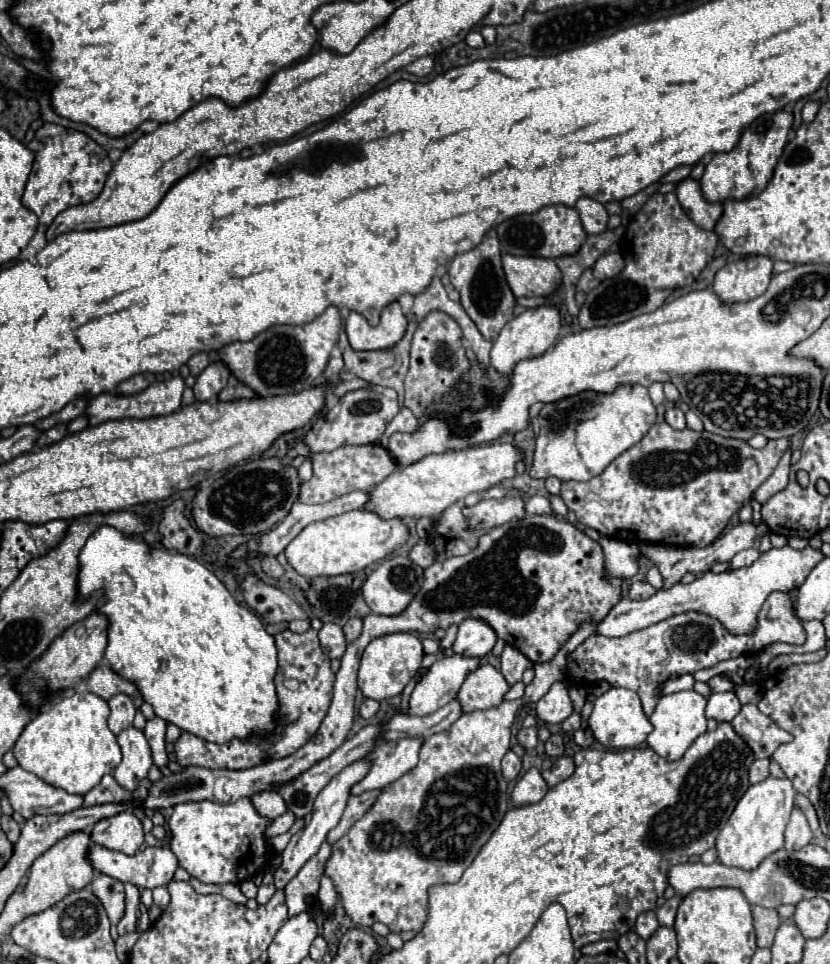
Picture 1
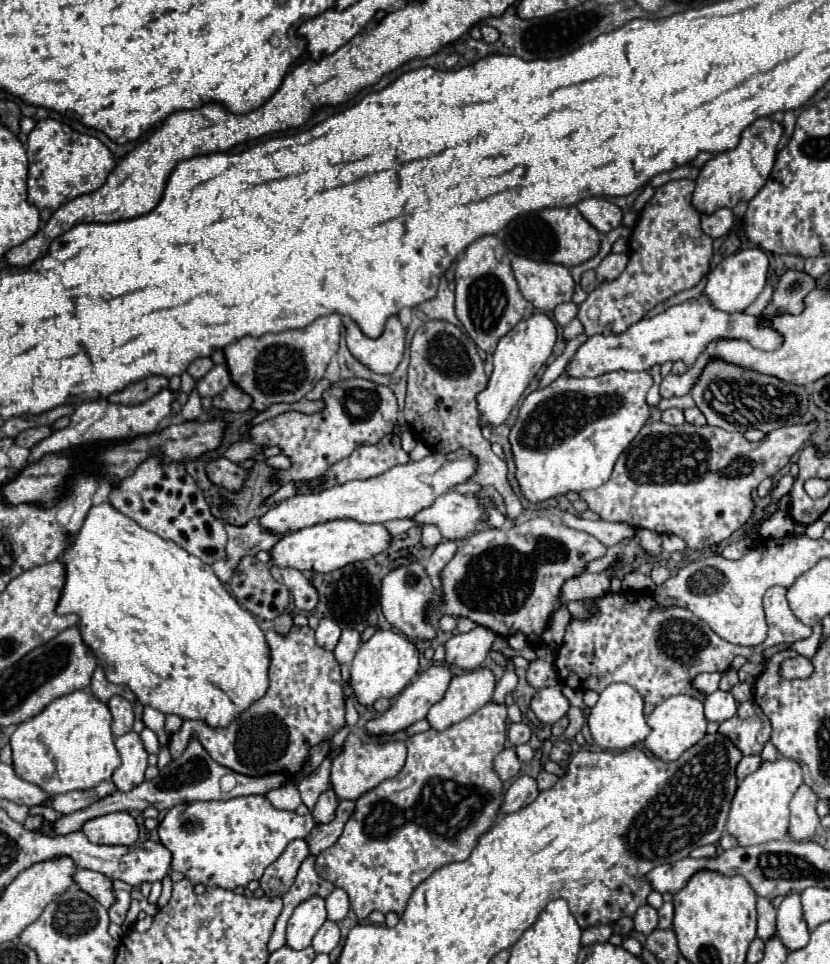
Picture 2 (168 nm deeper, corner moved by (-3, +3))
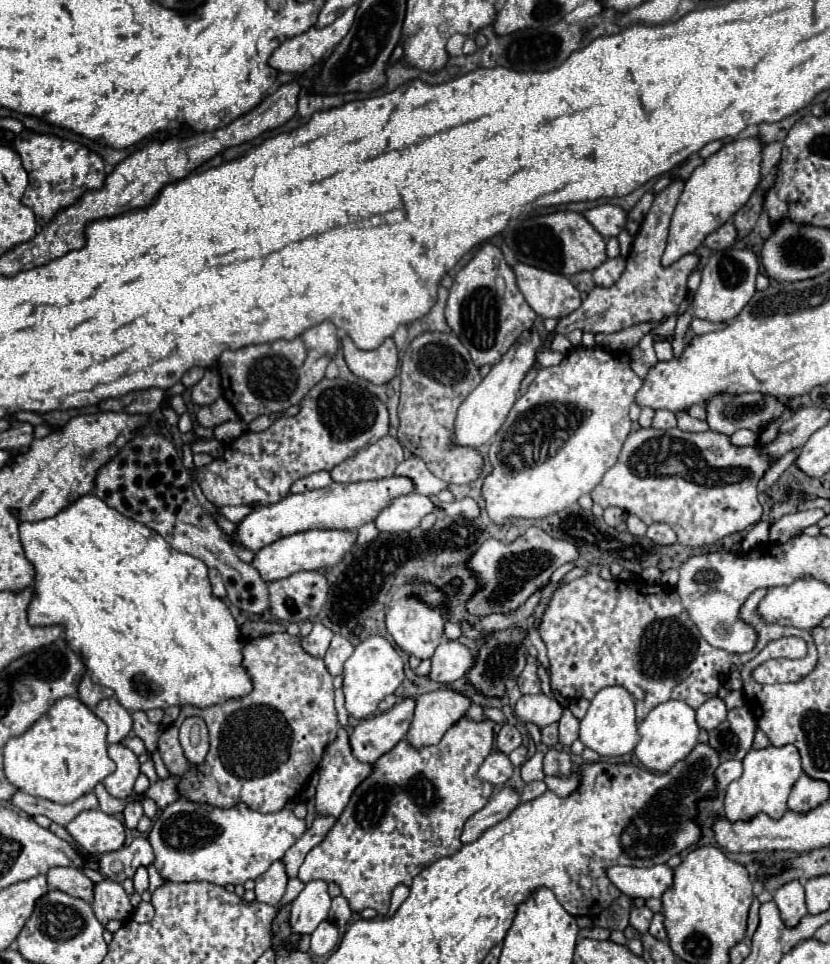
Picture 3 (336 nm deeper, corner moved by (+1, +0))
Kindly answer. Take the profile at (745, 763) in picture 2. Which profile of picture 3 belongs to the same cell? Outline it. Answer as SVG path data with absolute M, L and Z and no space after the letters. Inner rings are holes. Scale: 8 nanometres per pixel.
M725 760L721 762L721 766L717 768L715 776L717 776L717 786L719 790L725 790L733 780L737 780L743 774L743 764L739 760Z

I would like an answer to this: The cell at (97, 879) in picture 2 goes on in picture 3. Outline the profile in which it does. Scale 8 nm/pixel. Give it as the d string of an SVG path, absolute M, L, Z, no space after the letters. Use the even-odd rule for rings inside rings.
M51 868L51 872L47 872L47 882L49 882L49 888L55 888L55 890L61 890L69 896L93 902L95 884L81 870Z

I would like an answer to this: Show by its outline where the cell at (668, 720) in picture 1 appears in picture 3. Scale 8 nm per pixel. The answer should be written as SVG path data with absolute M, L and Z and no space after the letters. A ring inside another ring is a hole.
M681 700L663 702L645 716L645 720L639 724L639 734L641 742L635 746L635 756L649 770L667 772L675 762L683 760L697 746L699 726L695 722L695 710Z

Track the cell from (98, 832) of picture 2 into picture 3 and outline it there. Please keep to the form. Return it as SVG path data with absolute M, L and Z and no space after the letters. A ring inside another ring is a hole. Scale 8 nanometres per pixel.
M101 810L81 812L67 824L67 832L87 854L113 852L125 844L123 822Z

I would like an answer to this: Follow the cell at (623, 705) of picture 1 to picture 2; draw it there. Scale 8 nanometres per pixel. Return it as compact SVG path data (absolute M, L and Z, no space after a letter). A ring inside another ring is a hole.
M611 683L607 689L601 691L597 705L591 709L587 717L587 725L595 745L609 751L629 749L641 743L651 733L651 727L645 723L645 715L643 715L643 699L627 683Z

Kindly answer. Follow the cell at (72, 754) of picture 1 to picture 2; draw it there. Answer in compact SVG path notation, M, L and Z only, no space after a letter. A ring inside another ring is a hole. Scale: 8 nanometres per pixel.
M73 691L51 701L39 715L21 723L9 741L13 749L13 769L17 777L35 783L49 795L79 791L79 789L93 789L101 781L109 781L113 771L121 765L121 757L115 749L115 739L111 733L111 713L105 703L95 699L89 691Z

